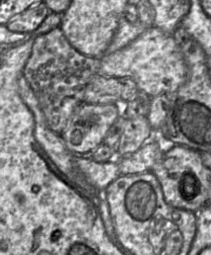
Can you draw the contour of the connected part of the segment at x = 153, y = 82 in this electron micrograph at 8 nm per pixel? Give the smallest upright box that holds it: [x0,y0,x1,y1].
[98,27,188,98]

